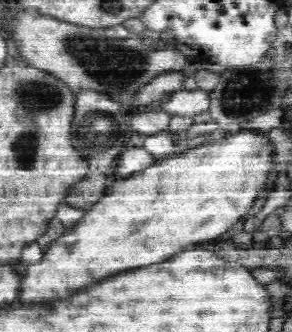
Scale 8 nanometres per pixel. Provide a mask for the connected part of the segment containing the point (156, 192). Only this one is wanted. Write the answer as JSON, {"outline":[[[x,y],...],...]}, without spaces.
{"outline":[[[249,130],[226,134],[224,138],[215,139],[212,143],[184,150],[184,154],[180,156],[159,159],[148,170],[116,182],[72,230],[68,230],[48,246],[38,264],[26,266],[26,274],[20,280],[18,302],[34,306],[42,302],[70,298],[114,274],[164,262],[170,256],[186,250],[194,242],[210,240],[224,234],[240,216],[248,214],[246,208],[252,208],[252,202],[262,190],[270,166],[274,166],[272,162],[275,162],[275,158],[270,156],[270,140],[256,134]]]}

